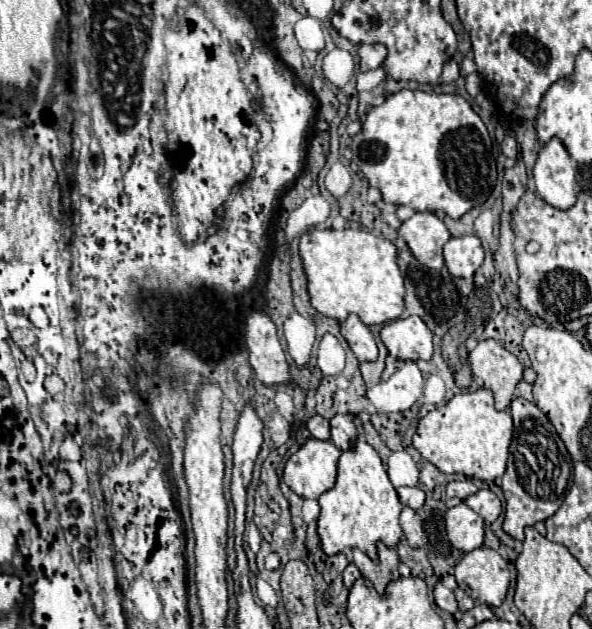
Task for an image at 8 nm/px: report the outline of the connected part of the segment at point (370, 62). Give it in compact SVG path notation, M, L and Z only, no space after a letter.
M360 45L360 71L378 69L388 55L384 45Z

